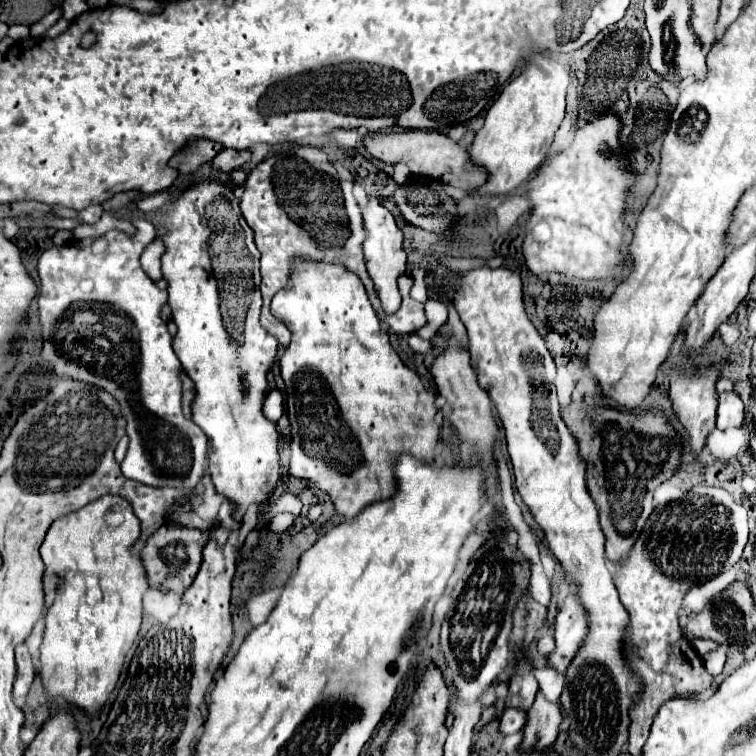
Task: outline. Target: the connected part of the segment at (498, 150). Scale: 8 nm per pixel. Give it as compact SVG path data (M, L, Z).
M541 51L529 53L525 61L527 63L521 73L505 85L499 99L487 111L485 125L477 131L477 137L471 145L471 159L485 165L491 177L489 183L477 191L477 195L507 195L517 189L517 185L527 181L529 175L547 157L553 135L563 121L569 67Z

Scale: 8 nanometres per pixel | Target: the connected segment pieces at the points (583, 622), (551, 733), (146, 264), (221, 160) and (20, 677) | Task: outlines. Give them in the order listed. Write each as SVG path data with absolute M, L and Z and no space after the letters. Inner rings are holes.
M575 589L563 601L563 605L557 613L557 621L555 621L557 651L553 655L549 655L549 665L555 671L565 673L565 669L573 661L573 655L577 655L581 651L585 637L589 633L587 619L589 619L587 611L585 611L585 607L577 595L577 589Z
M543 691L537 693L533 707L529 709L529 723L525 727L525 737L521 747L527 749L547 749L555 743L561 725L561 707L545 699Z
M159 235L155 237L155 241L143 251L141 255L141 265L143 265L143 271L153 279L153 281L159 281L163 275L161 275L161 255L163 255L163 243L159 239Z
M223 147L211 165L221 171L233 171L249 165L249 161L251 161L251 151L237 151L237 149Z
M25 643L17 645L15 655L17 655L17 677L13 683L13 695L25 697L35 679L35 667L33 667L33 661L31 661L31 655L29 655L29 649Z

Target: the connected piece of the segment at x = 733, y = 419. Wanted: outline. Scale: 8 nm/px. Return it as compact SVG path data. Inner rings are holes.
M721 393L719 395L719 409L717 409L717 429L727 427L741 427L745 421L743 415L743 401L737 393Z

